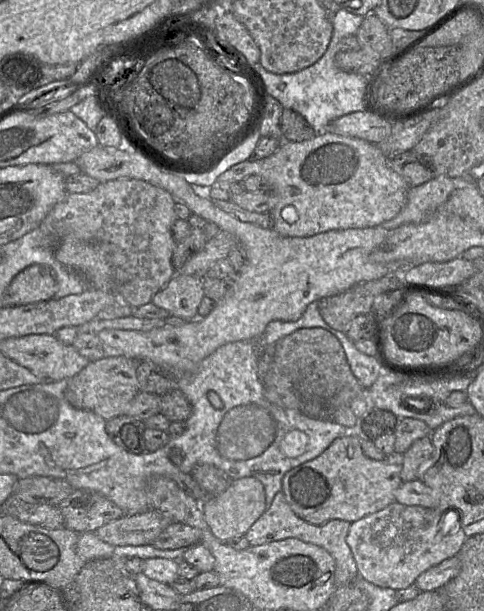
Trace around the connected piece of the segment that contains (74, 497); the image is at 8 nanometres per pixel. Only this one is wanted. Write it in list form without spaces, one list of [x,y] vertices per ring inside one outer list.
[[[74,489],[59,505],[63,527],[79,534],[124,516],[124,512],[103,494],[89,489]]]

